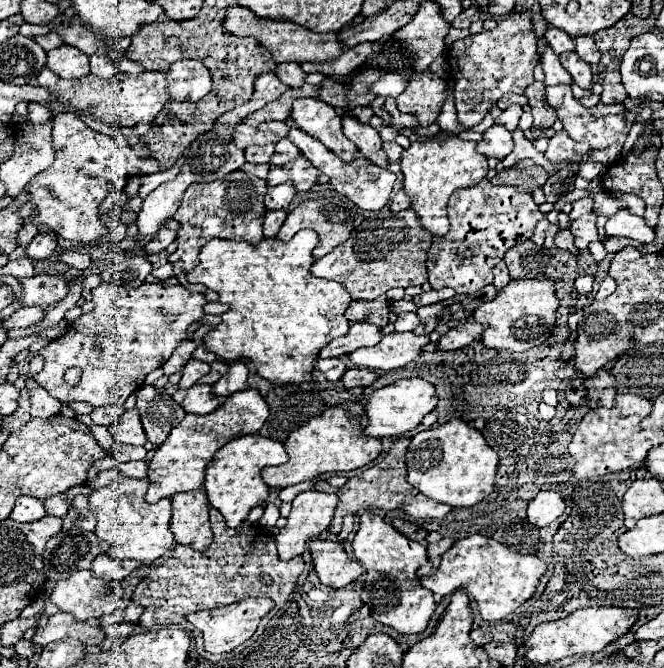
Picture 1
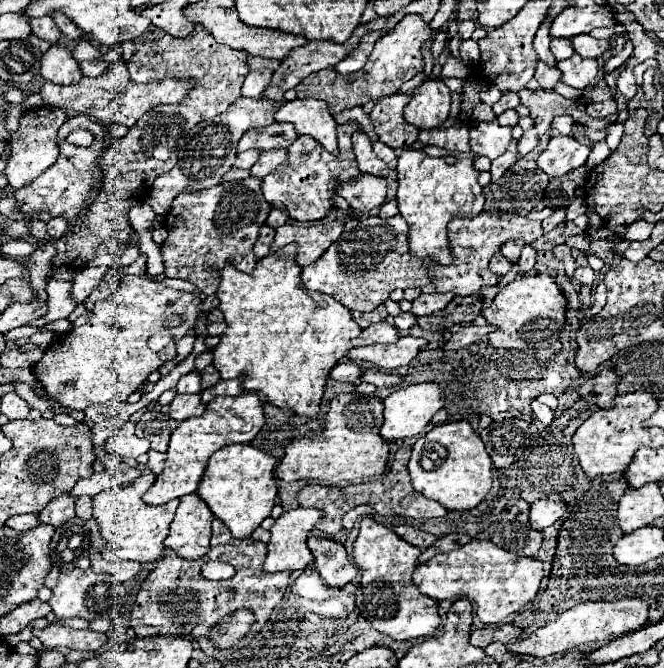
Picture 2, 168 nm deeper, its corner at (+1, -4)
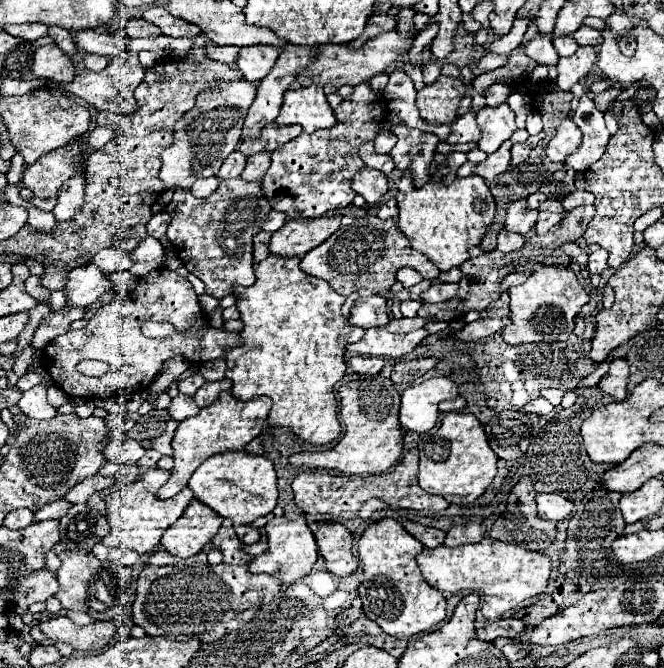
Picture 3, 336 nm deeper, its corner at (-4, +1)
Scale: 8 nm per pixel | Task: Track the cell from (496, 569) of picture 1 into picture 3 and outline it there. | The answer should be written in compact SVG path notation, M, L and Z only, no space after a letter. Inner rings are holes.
M483 538L477 544L465 544L457 548L447 546L437 546L431 550L425 548L417 556L417 564L429 586L445 594L457 592L479 594L483 602L483 614L489 620L497 620L505 612L519 606L521 602L545 592L551 570L551 558L547 558L545 554L525 550L515 544L507 544L493 538Z

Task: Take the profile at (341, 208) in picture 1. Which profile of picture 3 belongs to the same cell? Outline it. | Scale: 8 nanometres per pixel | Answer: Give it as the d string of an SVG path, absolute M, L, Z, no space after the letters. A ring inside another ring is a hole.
M341 214L323 216L307 222L287 220L283 228L279 228L269 242L269 250L279 256L297 256L303 258L309 250L323 244L333 232L341 226Z

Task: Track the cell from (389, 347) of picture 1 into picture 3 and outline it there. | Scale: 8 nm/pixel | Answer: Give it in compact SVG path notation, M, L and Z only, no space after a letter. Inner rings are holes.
M369 328L365 330L363 340L357 344L349 344L347 350L355 356L379 356L387 360L397 360L409 354L415 346L419 346L425 336L429 336L425 328L409 334L391 334L381 328Z

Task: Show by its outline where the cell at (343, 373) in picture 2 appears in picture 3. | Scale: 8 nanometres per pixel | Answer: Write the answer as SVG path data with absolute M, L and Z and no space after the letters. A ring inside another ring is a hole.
M355 356L347 360L351 372L359 374L359 376L375 376L379 374L379 370L385 366L383 358L365 358L365 356Z

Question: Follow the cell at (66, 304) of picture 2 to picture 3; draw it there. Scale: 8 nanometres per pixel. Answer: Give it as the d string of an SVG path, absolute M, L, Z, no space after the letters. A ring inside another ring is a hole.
M87 264L67 274L67 286L63 288L63 292L67 296L67 306L89 308L109 288L111 282L107 280L107 276L101 276L93 264Z

